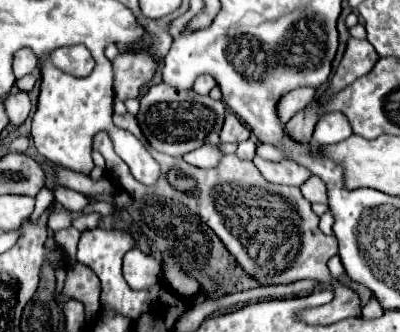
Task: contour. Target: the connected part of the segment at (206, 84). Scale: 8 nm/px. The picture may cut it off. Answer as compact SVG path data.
M199 76L197 80L195 80L195 84L193 84L193 90L197 92L197 94L209 94L209 90L215 86L215 80L213 80L213 76Z

